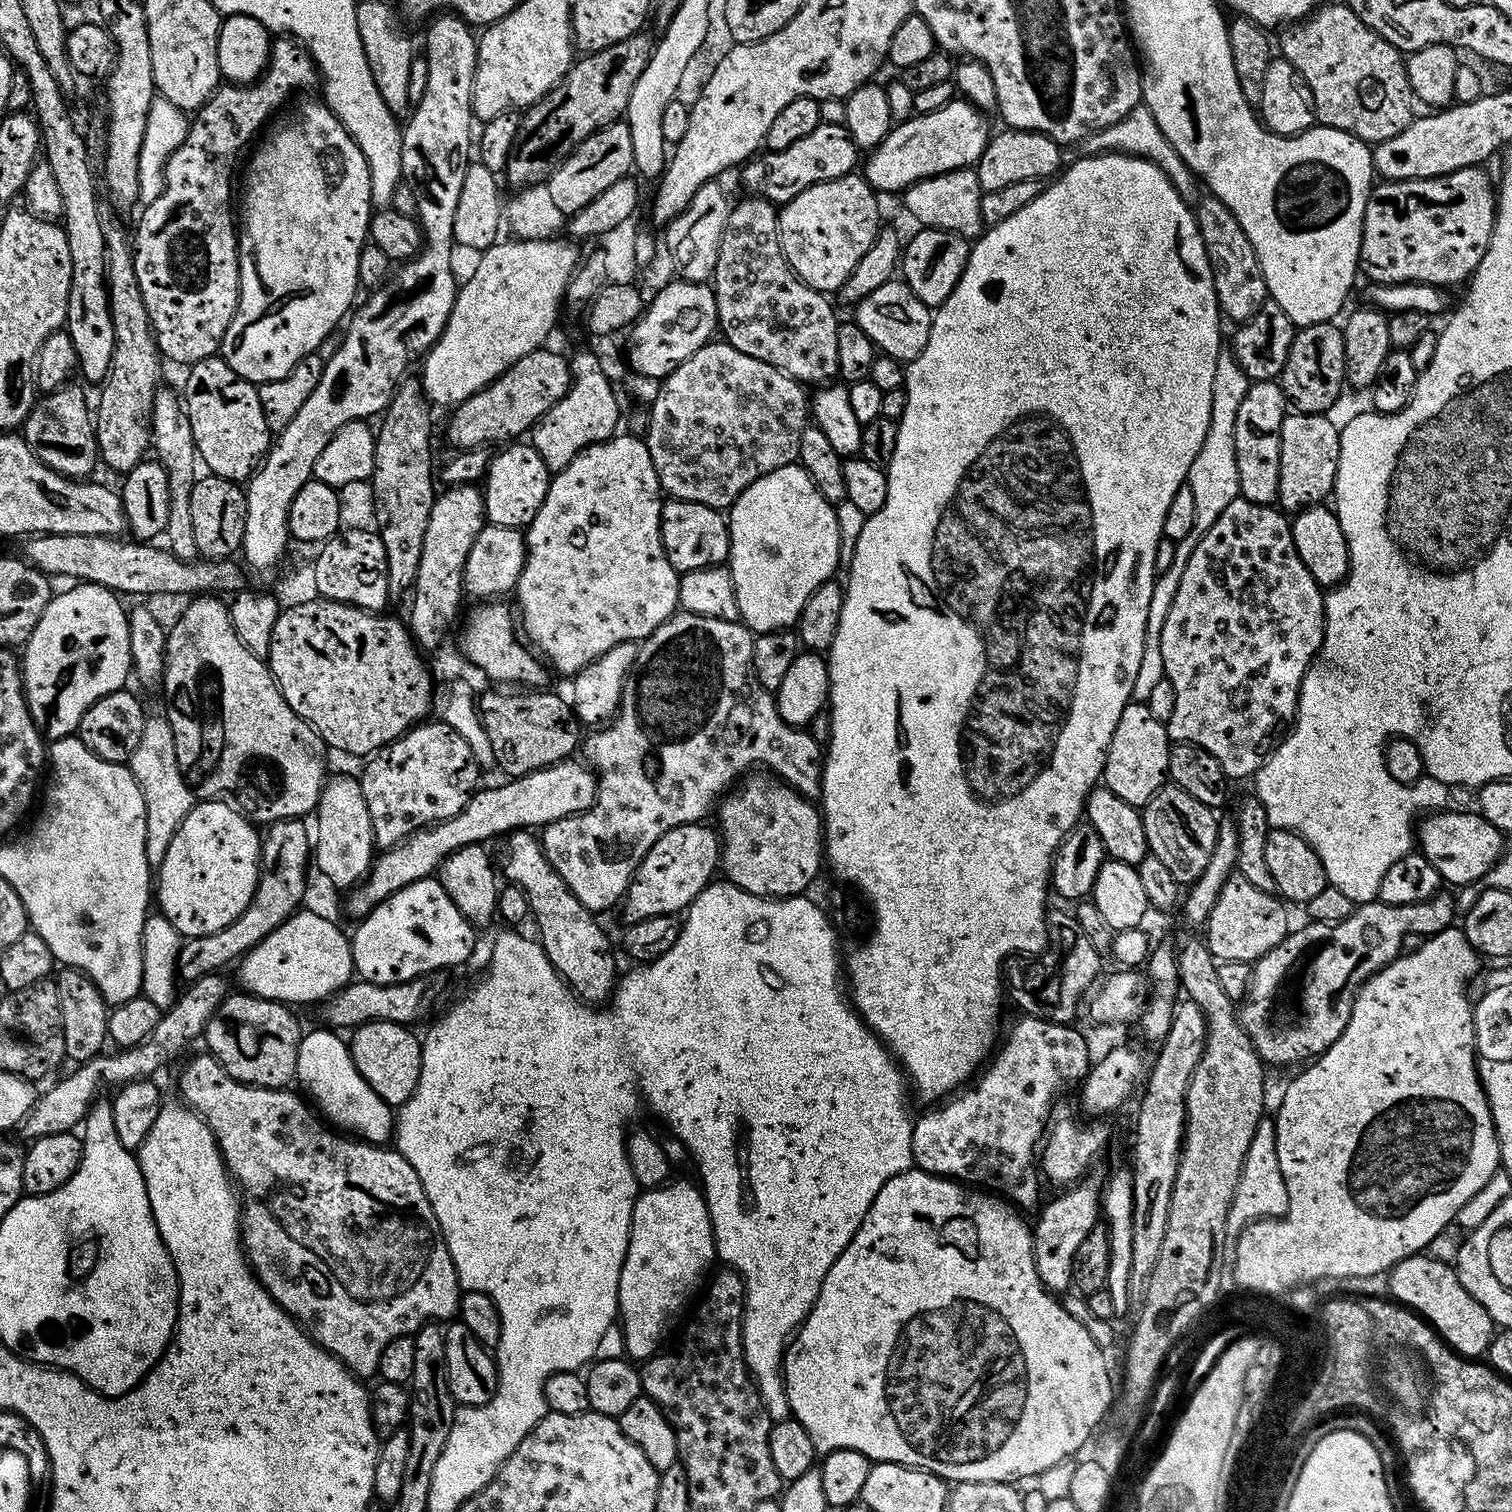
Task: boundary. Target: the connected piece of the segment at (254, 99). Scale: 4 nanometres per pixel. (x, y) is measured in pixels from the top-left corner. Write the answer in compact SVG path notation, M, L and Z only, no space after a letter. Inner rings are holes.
M291 38L273 39L272 53L268 56L268 67L264 69L263 76L258 80L252 81L250 84L233 84L228 82L217 88L216 93L212 95L202 107L195 109L188 126L185 141L170 154L169 160L165 162L164 189L161 192L161 196L154 199L154 202L143 205L142 211L144 211L144 213L141 214L140 221L136 224L136 236L134 232L130 240L132 245L134 274L138 274L138 290L142 290L142 302L146 302L148 320L152 323L152 330L156 338L156 347L159 348L160 355L165 361L173 360L176 364L191 366L196 364L199 360L210 359L211 356L215 356L219 353L220 343L226 334L226 330L230 326L230 322L234 318L236 307L238 306L238 298L240 297L240 246L238 243L238 224L237 221L232 221L232 167L235 166L236 159L240 156L240 151L242 151L248 143L250 143L249 145L253 143L252 135L254 135L256 131L259 133L261 129L273 119L271 116L287 102L288 96L294 95L295 92L302 91L303 88L312 88L315 84L317 87L318 73L316 71L316 64L312 60L310 53L304 49L303 44L301 44L299 40L293 40Z

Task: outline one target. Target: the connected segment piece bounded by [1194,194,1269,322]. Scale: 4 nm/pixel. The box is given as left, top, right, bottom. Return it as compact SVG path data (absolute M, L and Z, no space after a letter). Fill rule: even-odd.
M1208 194L1195 205L1196 225L1202 234L1202 242L1206 246L1206 254L1210 262L1210 270L1214 278L1216 301L1221 313L1235 322L1247 322L1258 314L1258 310L1269 299L1266 278L1262 274L1262 266L1258 262L1258 254L1254 254L1254 246L1250 246L1250 238L1246 238L1246 230L1234 218L1234 214L1217 196Z

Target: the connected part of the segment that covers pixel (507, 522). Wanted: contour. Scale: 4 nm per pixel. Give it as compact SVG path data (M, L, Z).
M512 442L501 447L493 455L482 481L484 514L487 523L521 530L527 529L546 498L549 479L550 473L546 462L542 462L539 454L532 449L531 443Z

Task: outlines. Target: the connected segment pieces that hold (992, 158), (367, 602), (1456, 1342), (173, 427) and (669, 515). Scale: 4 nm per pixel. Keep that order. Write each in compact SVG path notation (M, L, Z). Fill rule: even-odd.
M1005 127L989 139L982 150L980 159L974 165L974 171L980 183L981 193L990 190L1002 190L1002 186L1010 186L1014 182L1030 182L1031 180L1047 181L1061 171L1061 145L1054 138L1041 132L1031 132L1021 128Z
M344 528L323 542L322 552L313 563L315 581L319 595L326 600L337 600L343 604L353 604L366 612L383 613L390 603L388 579L386 578L386 546L382 546L379 532L366 529Z
M1417 1254L1395 1264L1388 1278L1388 1288L1394 1294L1392 1296L1401 1305L1419 1313L1452 1351L1467 1358L1480 1358L1487 1353L1494 1335L1492 1319L1464 1289L1453 1265L1438 1262L1426 1254Z
M164 387L156 389L150 421L150 448L153 453L156 451L155 459L166 470L166 482L170 482L170 518L164 527L164 536L169 552L183 560L195 560L198 553L194 542L194 521L190 518L190 494L198 479L198 453L181 397Z
M665 499L660 506L662 550L670 558L670 566L681 574L700 572L709 566L720 566L728 560L730 534L725 513L718 508L702 506L702 502Z

